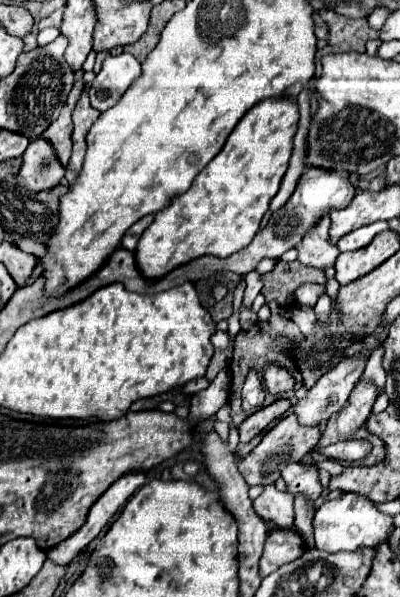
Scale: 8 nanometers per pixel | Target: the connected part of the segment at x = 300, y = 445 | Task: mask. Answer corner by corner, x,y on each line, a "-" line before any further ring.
288,415
284,419
280,419
258,443
258,447
254,447
242,461
240,461
240,471
242,477
246,479
248,487
254,485
270,485
278,479
278,471
282,471
282,467
286,467
286,463
296,463
300,459
304,459
308,455
308,451
318,443
320,439
320,429
318,427
298,427
294,415

